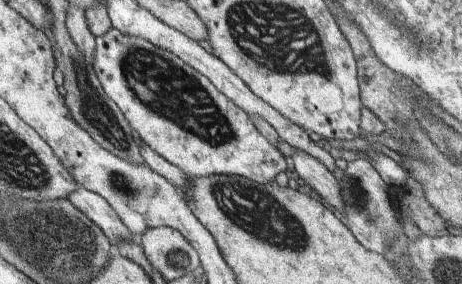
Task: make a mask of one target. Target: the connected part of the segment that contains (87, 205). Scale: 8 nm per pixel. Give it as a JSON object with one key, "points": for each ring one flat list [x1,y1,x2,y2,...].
{"points":[[79,185,75,192,71,192,67,196,67,199,106,233,111,244,117,245,123,240,137,239,129,232,129,228,121,222,119,216,115,214,115,210,109,206,103,196]]}

